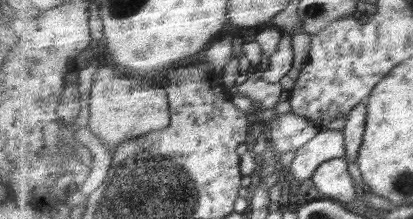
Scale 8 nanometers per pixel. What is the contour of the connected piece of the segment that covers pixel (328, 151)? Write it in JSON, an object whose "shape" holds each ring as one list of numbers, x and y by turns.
{"shape":[[342,129,322,130,310,143,297,152,296,162,290,168,290,177,300,182,313,178,321,164,335,158,346,158,348,153,346,132]]}

